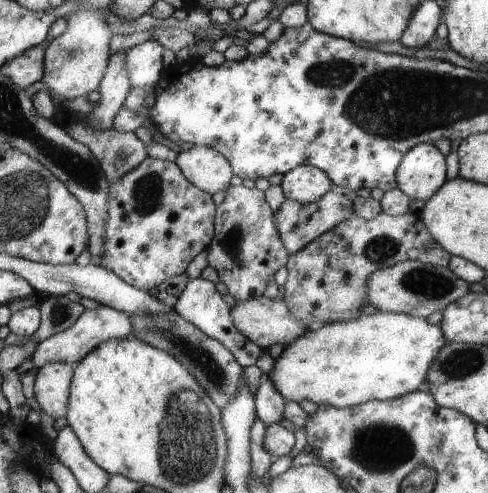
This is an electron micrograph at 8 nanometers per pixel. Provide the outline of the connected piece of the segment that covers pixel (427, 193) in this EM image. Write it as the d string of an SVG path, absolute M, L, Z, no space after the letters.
M433 143L418 144L405 155L396 177L407 196L428 202L448 181L448 157Z

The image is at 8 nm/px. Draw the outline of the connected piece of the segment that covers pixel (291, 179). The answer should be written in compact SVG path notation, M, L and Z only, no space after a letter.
M301 165L283 176L282 187L287 199L301 204L316 203L329 191L336 189L332 178L321 168Z

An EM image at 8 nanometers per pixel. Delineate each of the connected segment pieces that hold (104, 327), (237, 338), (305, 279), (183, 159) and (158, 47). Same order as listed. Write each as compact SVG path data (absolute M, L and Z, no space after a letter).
M102 305L97 310L85 309L71 328L41 341L32 354L32 362L35 369L43 368L47 363L79 364L91 351L95 351L97 347L107 343L108 340L130 337L133 327L132 316L125 311L107 305Z
M201 277L191 279L174 306L174 310L206 332L211 338L224 344L225 348L228 348L237 357L243 368L255 364L257 358L261 356L262 348L256 342L249 340L249 337L237 328L232 315L232 307L223 300L223 296L213 282Z
M383 211L377 218L367 220L353 213L335 228L328 230L319 238L306 244L300 251L290 254L286 268L288 277L285 283L284 301L289 305L292 315L305 325L345 322L361 318L363 306L368 302L368 280L381 269L396 265L407 259L419 259L438 267L447 267L452 254L439 244L425 224L420 213L407 211L393 216Z
M194 145L181 151L176 163L193 184L211 194L229 187L234 174L227 157L217 149L205 145Z
M155 38L143 41L127 52L126 65L132 88L152 90L158 84L164 71L163 52L165 47Z

